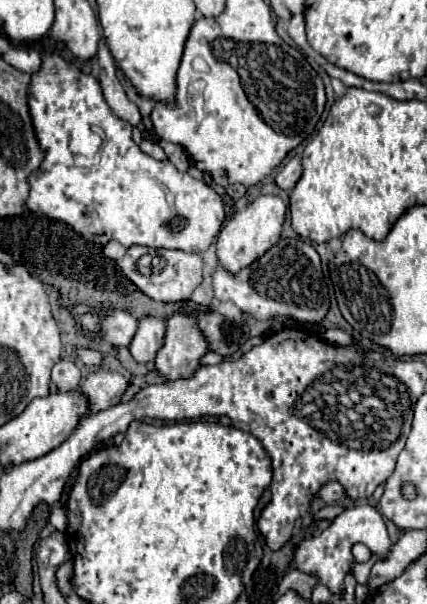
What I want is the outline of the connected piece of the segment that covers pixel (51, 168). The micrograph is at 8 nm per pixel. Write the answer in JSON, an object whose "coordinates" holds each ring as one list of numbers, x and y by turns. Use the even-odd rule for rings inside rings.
{"coordinates":[[41,52,41,58,43,68,33,76,29,86,29,110,47,156,37,174,29,178,31,194,27,208,51,220,65,222,87,240,99,244,115,238,125,248,141,244,203,254,225,220,221,196,203,180,179,172,169,160,155,160,141,152,131,138,131,124,113,116,93,76,83,74,77,64,65,62,57,54,47,56],[81,118,105,132,101,158,91,168,75,166,73,156,67,156,65,148,69,128]]}

